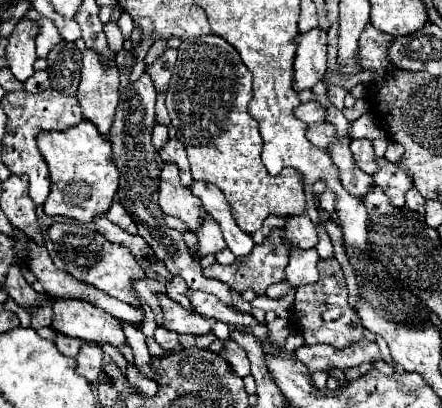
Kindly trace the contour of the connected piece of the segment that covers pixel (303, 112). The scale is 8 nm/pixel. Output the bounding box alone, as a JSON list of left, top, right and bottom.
[293,101,325,125]

